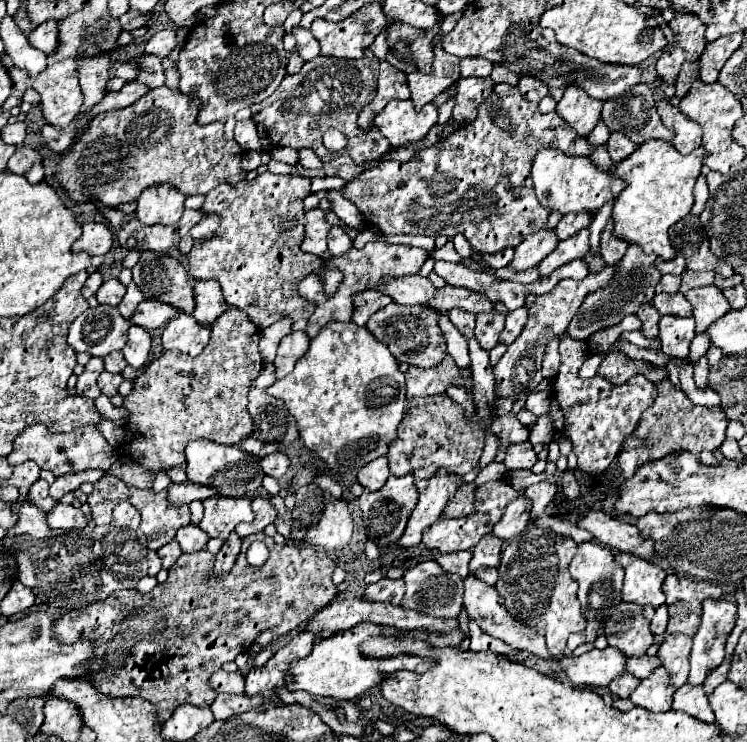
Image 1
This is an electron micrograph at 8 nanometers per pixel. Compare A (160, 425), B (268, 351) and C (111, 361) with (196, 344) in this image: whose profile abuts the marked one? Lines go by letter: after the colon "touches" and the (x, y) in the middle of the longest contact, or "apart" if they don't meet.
A: touches (187, 353)
B: apart
C: apart

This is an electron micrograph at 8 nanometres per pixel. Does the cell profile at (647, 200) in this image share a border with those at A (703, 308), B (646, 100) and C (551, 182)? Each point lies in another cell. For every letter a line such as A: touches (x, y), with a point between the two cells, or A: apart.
A: apart
B: touches (655, 138)
C: touches (623, 182)

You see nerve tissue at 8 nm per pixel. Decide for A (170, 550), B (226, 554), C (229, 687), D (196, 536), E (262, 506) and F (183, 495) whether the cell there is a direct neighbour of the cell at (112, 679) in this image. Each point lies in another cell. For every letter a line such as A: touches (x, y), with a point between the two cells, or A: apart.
A: touches (175, 561)
B: touches (231, 567)
C: touches (210, 682)
D: touches (195, 551)
E: touches (252, 534)
F: apart

